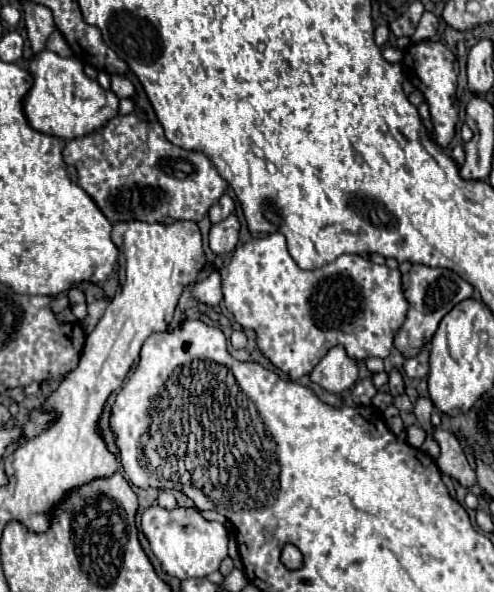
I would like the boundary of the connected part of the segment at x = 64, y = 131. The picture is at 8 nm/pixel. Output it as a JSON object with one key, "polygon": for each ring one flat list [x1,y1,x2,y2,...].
{"polygon":[[43,50,37,54,37,58,31,56,29,72,33,74,33,86,23,102,23,110,35,130,73,140,103,128,107,120,117,116,119,98,113,94,113,90,105,90,97,80,89,78,79,60]]}

